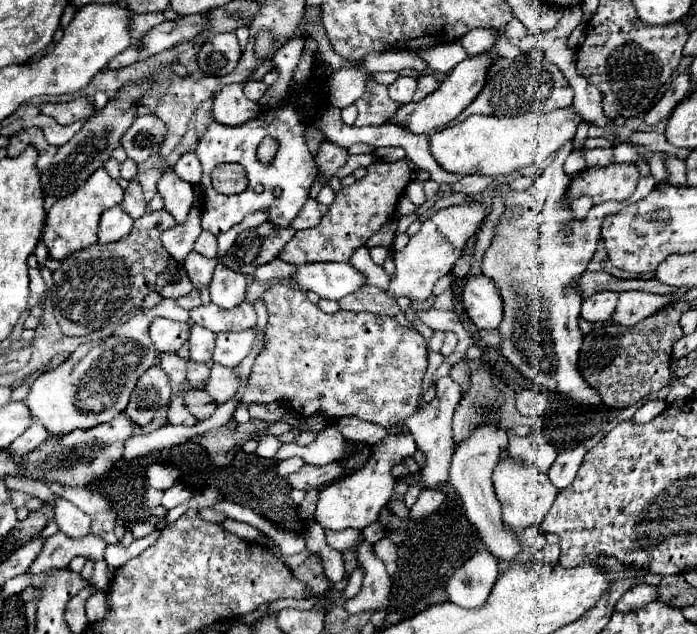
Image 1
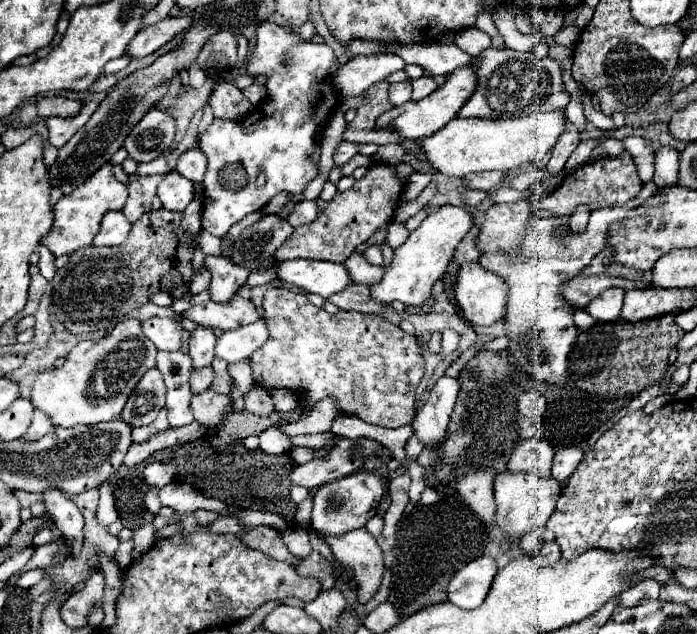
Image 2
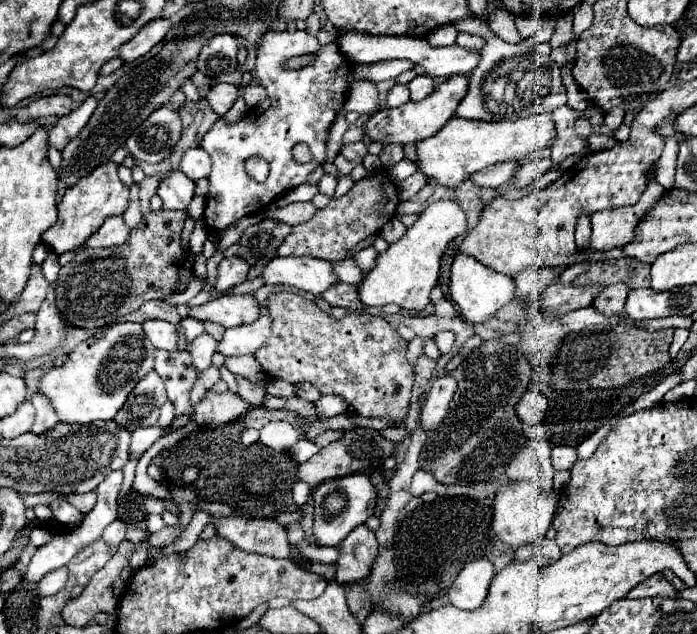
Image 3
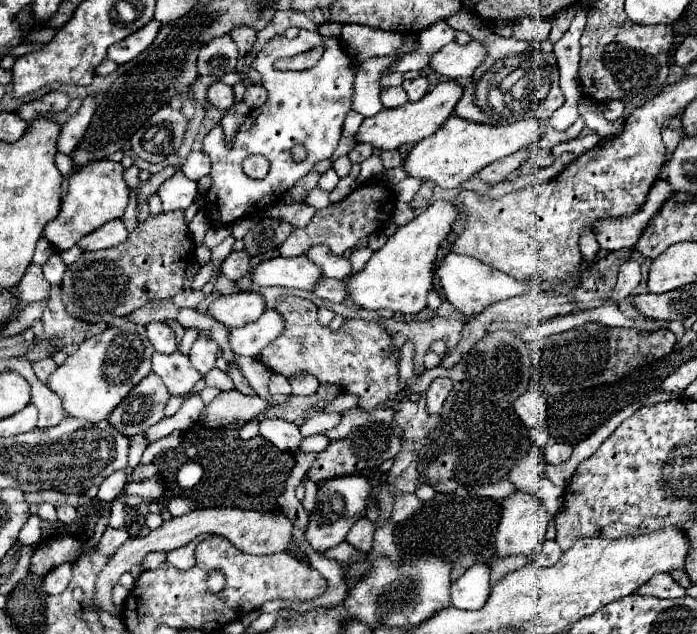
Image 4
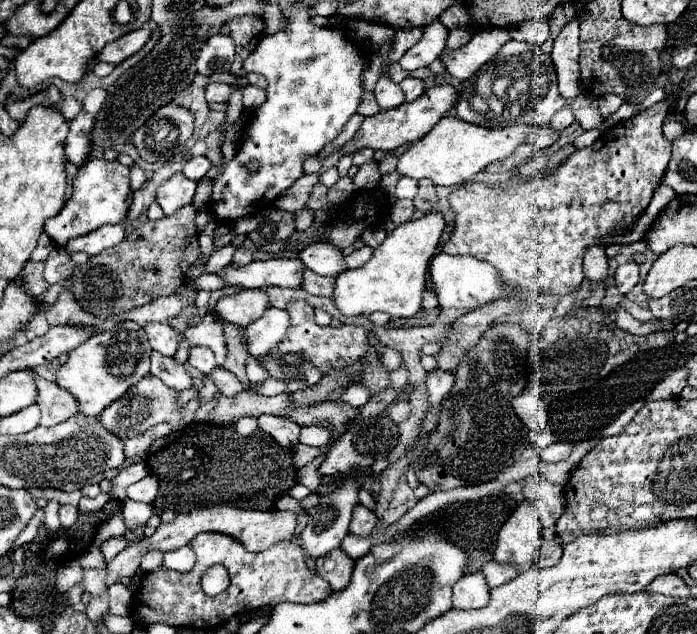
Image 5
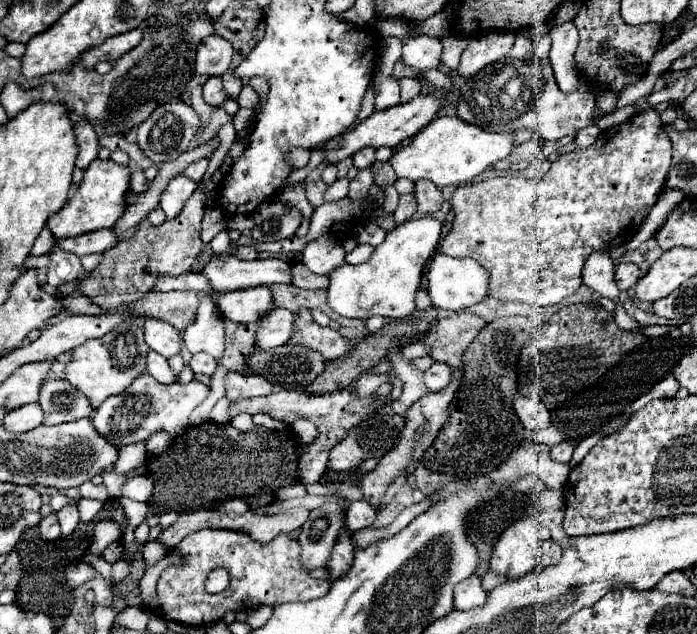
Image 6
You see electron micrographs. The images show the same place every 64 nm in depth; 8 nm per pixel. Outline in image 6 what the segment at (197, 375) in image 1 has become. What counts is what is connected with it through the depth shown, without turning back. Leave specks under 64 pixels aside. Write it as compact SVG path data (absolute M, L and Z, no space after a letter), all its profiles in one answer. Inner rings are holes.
M238 372L226 374L226 396L230 400L256 398L256 396L266 396L272 392L274 392L272 382L262 380L262 376L242 376Z

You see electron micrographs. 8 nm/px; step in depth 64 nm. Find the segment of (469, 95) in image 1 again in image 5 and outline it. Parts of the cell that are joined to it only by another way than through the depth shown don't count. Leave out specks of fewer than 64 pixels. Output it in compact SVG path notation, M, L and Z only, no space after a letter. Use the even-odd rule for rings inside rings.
M438 84L438 86L432 86L430 90L426 90L414 102L404 102L402 106L398 106L394 110L380 110L378 114L364 118L360 130L344 146L344 152L352 154L352 152L356 152L360 148L366 148L366 146L374 148L374 150L390 152L390 150L396 150L402 144L416 142L416 140L424 138L428 134L428 130L432 130L434 124L440 122L446 116L446 112L456 104L456 100L458 100L458 92L456 92L454 86L450 86L450 84Z

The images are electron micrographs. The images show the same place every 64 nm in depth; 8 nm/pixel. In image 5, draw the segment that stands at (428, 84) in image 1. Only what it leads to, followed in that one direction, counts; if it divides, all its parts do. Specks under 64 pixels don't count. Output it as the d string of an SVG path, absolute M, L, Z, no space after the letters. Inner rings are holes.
M404 78L400 82L400 88L404 90L406 94L406 102L414 102L418 96L424 94L424 80L418 80L418 78Z

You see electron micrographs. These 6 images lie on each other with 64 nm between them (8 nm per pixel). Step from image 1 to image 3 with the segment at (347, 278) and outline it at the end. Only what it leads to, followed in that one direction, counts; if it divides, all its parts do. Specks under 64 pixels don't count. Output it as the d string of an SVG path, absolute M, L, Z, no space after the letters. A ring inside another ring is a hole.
M302 256L302 258L274 258L266 268L262 278L266 280L266 284L286 284L286 286L294 286L298 290L304 292L312 292L314 296L324 294L328 288L332 288L334 284L338 284L338 276L334 274L332 264L328 264L326 260L320 258L312 258L312 256Z

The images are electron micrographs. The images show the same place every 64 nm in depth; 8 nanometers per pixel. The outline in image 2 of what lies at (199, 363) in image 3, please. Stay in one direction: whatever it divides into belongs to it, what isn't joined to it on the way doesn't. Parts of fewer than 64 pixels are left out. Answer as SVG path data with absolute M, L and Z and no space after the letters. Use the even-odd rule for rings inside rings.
M196 328L190 334L190 358L194 368L202 368L202 366L210 366L210 362L214 360L214 344L216 344L216 336L210 328Z

